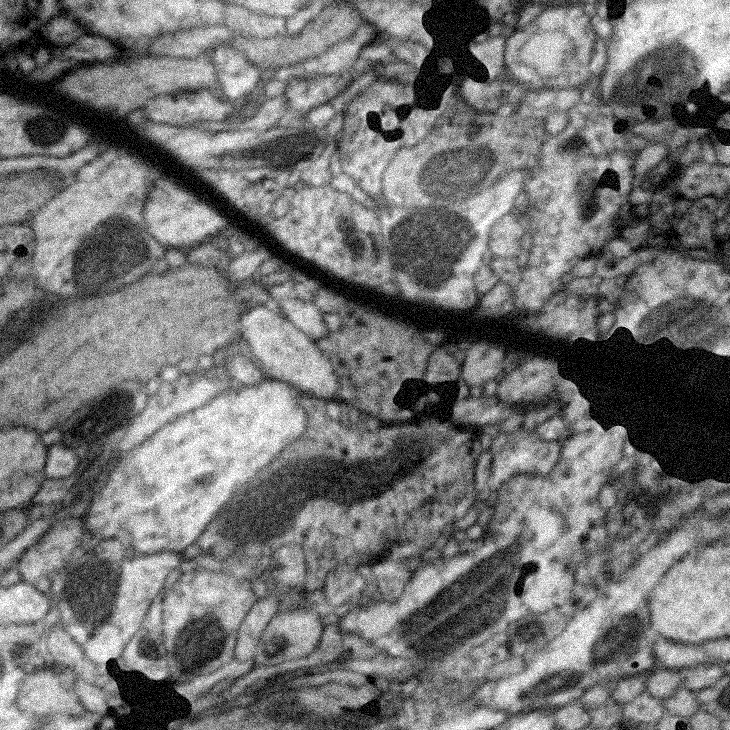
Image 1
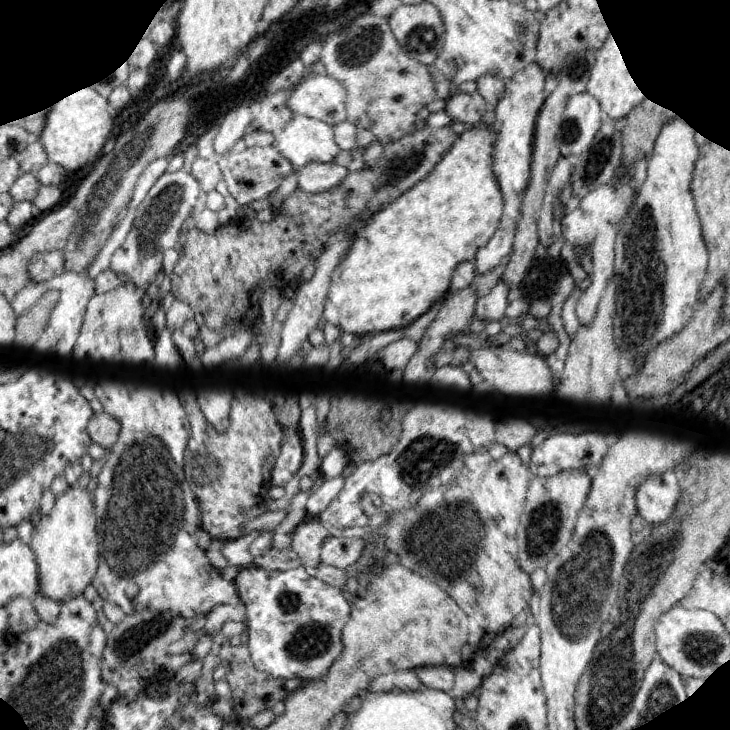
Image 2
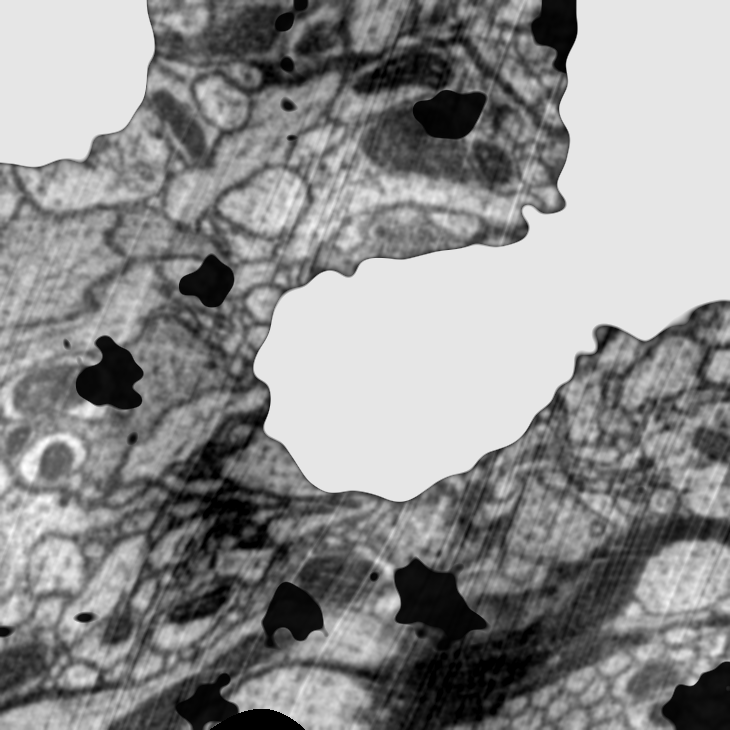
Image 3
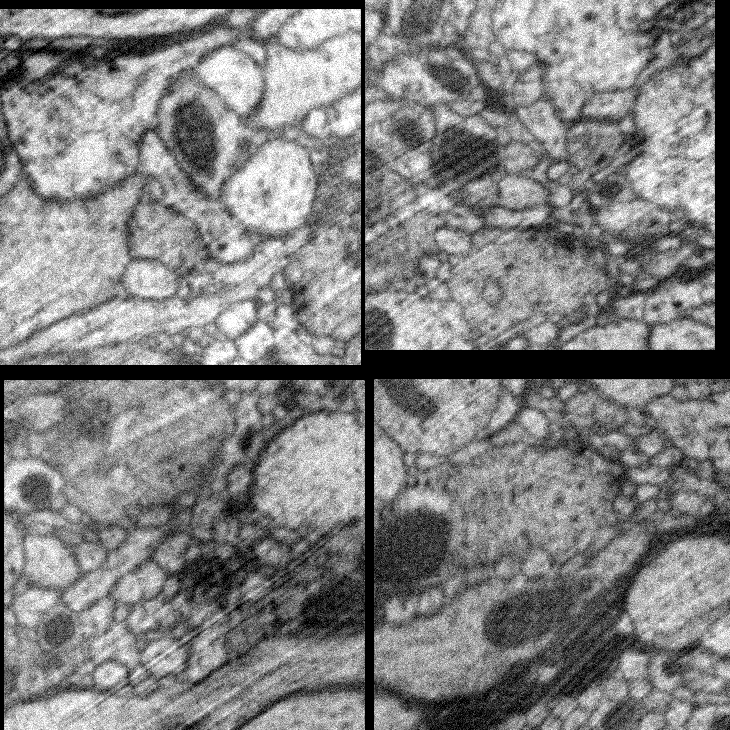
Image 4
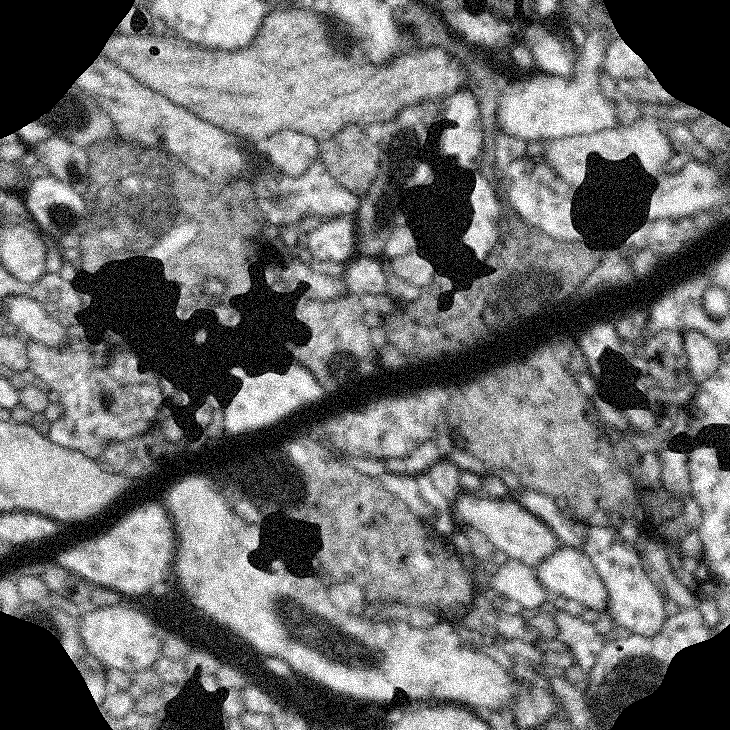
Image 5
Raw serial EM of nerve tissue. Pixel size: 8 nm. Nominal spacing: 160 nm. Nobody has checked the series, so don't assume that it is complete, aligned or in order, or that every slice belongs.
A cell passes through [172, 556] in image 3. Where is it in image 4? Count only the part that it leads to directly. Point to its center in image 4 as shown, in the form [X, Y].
[150, 580]

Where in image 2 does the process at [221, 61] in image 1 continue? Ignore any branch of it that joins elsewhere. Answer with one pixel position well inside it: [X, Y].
[655, 497]

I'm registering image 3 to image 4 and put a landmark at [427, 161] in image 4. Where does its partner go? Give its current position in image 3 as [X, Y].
[445, 166]

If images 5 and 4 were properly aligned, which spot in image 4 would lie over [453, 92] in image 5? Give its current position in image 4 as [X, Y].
[219, 89]

